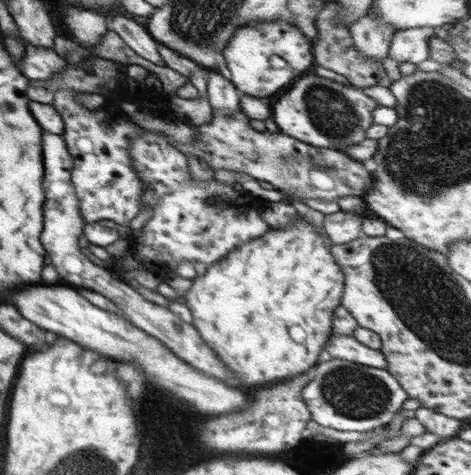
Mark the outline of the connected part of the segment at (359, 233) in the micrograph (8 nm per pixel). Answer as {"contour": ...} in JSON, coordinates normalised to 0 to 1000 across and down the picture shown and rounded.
{"contour":[[[718,444],[688,457],[686,482],[701,514],[735,514],[775,497],[769,484],[771,453]]]}

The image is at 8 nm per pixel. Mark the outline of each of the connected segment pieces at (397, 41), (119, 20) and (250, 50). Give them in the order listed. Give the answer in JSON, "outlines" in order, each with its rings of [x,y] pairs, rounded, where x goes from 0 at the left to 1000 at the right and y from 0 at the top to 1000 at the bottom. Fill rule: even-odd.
{"outlines":[[[[911,55],[843,63],[832,76],[824,120],[837,122],[847,135],[870,131],[885,139],[913,120],[913,80],[924,72],[921,57]]],[[[229,27],[223,32],[229,36],[234,61],[253,72],[285,109],[329,137],[350,139],[335,109],[335,88],[314,67],[301,42],[268,38],[251,27],[240,34]]],[[[594,38],[590,44],[552,46],[539,55],[514,55],[497,67],[480,93],[476,118],[488,149],[488,171],[510,192],[565,211],[594,185],[611,181],[631,164],[660,152],[669,139],[665,109],[667,84],[650,78],[624,51]],[[577,118],[603,126],[603,135],[577,139]]]]}

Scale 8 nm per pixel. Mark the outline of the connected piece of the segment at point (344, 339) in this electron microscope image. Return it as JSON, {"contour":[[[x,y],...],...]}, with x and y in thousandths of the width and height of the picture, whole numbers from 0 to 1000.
{"contour":[[[705,699],[690,737],[705,749],[705,756],[739,758],[773,773],[805,777],[824,775],[824,758],[809,737],[790,737],[773,728],[752,705],[713,705]]]}

